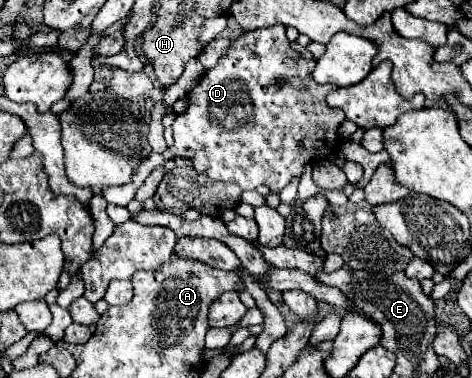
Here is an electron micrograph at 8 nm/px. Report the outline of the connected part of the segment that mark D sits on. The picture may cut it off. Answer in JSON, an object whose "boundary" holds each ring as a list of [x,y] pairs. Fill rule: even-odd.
{"boundary":[[[270,27],[266,31],[250,31],[250,35],[240,35],[230,43],[228,53],[218,61],[218,65],[208,69],[188,93],[188,109],[176,115],[172,123],[174,145],[162,155],[166,161],[176,157],[190,159],[194,169],[208,175],[212,181],[236,183],[240,189],[256,189],[258,185],[266,185],[270,191],[282,191],[294,175],[304,171],[304,163],[318,155],[336,155],[338,151],[336,131],[346,115],[342,115],[340,109],[326,105],[326,95],[336,87],[314,83],[314,67],[314,59],[304,59],[292,51],[286,37],[286,27]],[[298,145],[304,145],[304,153],[298,151]]]}

